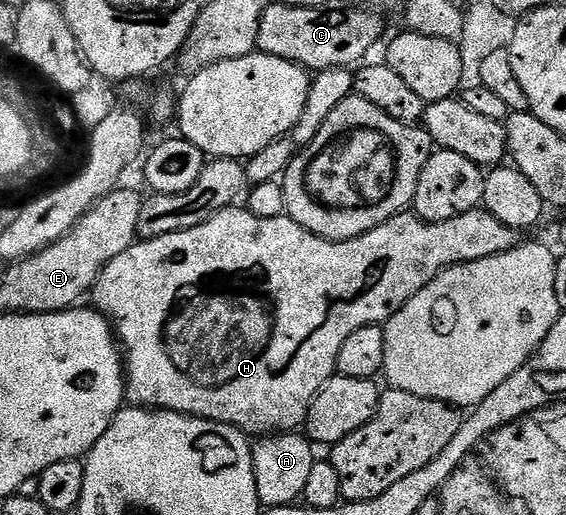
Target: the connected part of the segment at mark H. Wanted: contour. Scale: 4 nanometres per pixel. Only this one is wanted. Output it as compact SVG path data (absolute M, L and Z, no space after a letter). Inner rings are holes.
M239 204L226 206L217 212L205 224L197 224L197 228L189 228L181 232L173 232L169 236L157 236L146 240L136 241L117 260L109 260L109 264L95 281L95 287L89 298L94 309L107 315L116 339L122 344L125 353L125 394L131 398L136 407L154 408L156 410L173 410L178 414L192 414L194 418L208 418L214 422L224 422L235 426L248 436L266 436L276 432L295 432L306 423L309 404L317 396L317 392L336 373L337 352L341 352L341 344L357 328L372 324L386 323L387 319L400 308L425 284L429 284L442 270L450 266L459 266L462 262L481 260L489 256L497 256L506 250L512 250L520 245L521 234L514 226L506 226L497 216L482 208L470 210L461 216L453 216L453 220L426 222L414 212L395 214L386 222L353 240L331 242L328 238L317 236L292 218L262 218L253 216Z

